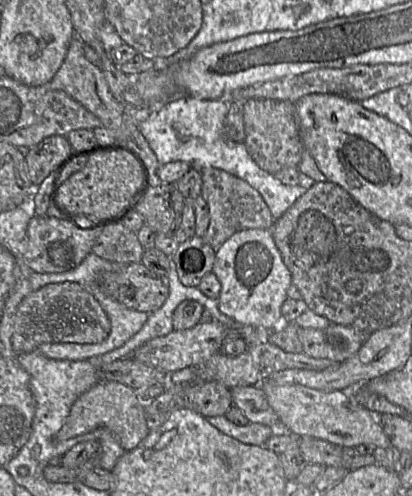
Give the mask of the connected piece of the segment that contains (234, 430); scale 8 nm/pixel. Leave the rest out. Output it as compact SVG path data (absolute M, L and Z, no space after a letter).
M224 415L206 417L211 425L216 427L222 433L229 435L242 443L256 446L265 446L267 440L277 432L262 423L250 422L247 425L240 426L228 420Z

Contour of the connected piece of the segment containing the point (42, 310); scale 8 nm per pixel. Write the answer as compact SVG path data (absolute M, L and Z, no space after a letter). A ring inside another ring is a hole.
M76 282L51 283L32 291L19 303L13 323L11 345L16 355L30 353L46 343L97 344L111 330L99 302Z

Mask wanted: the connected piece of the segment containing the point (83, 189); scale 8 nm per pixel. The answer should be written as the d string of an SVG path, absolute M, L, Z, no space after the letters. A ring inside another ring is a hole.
M98 150L88 156L83 169L56 186L55 203L72 213L111 217L120 213L141 187L143 173L134 156L124 150Z

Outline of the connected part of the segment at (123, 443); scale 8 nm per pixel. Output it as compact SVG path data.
M100 380L74 402L63 427L67 427L73 437L106 428L123 449L131 450L150 431L145 419L145 403L138 390L119 382Z

